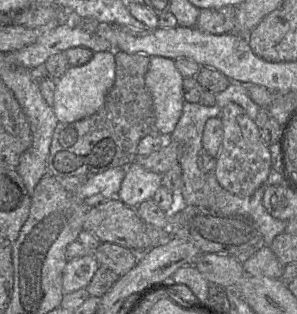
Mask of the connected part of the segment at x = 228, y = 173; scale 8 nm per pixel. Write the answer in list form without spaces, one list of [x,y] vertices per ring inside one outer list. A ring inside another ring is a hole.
[[[236,103],[226,104],[220,114],[223,139],[216,157],[215,177],[226,191],[239,197],[250,197],[263,186],[272,169],[269,147],[263,142],[255,121]]]

